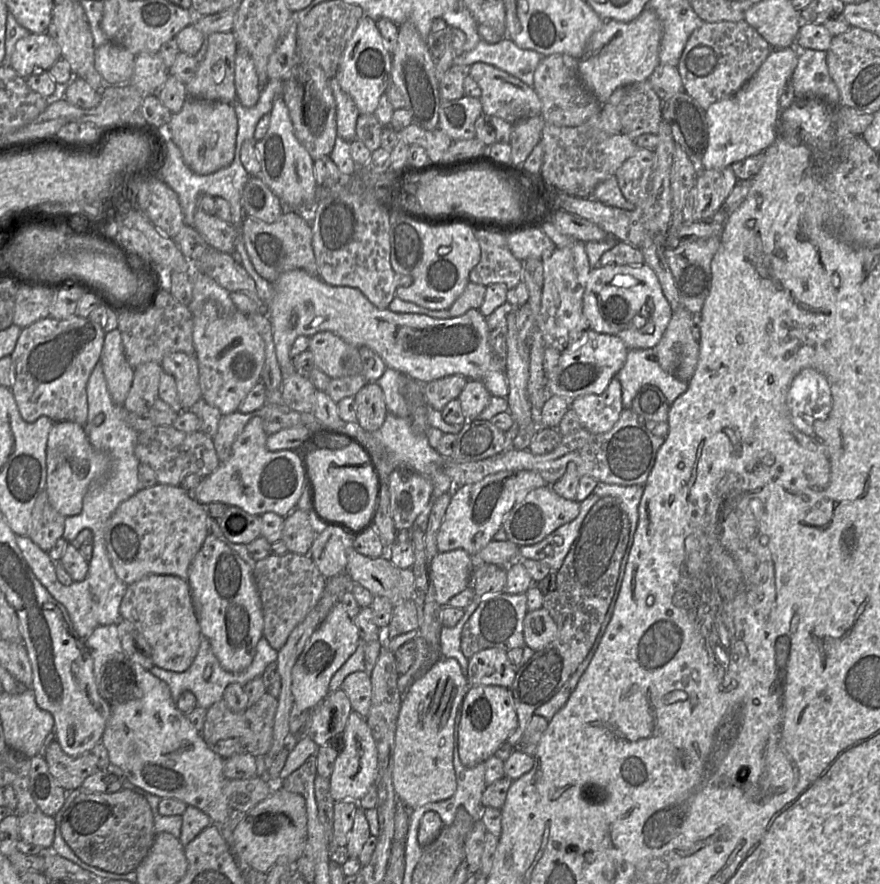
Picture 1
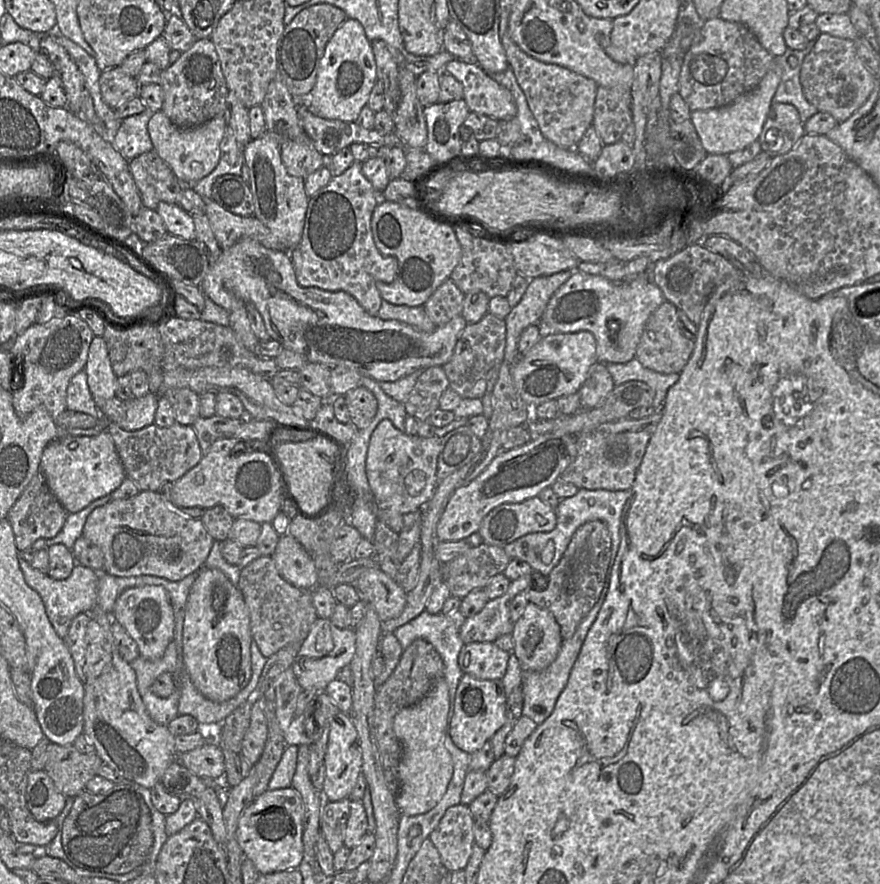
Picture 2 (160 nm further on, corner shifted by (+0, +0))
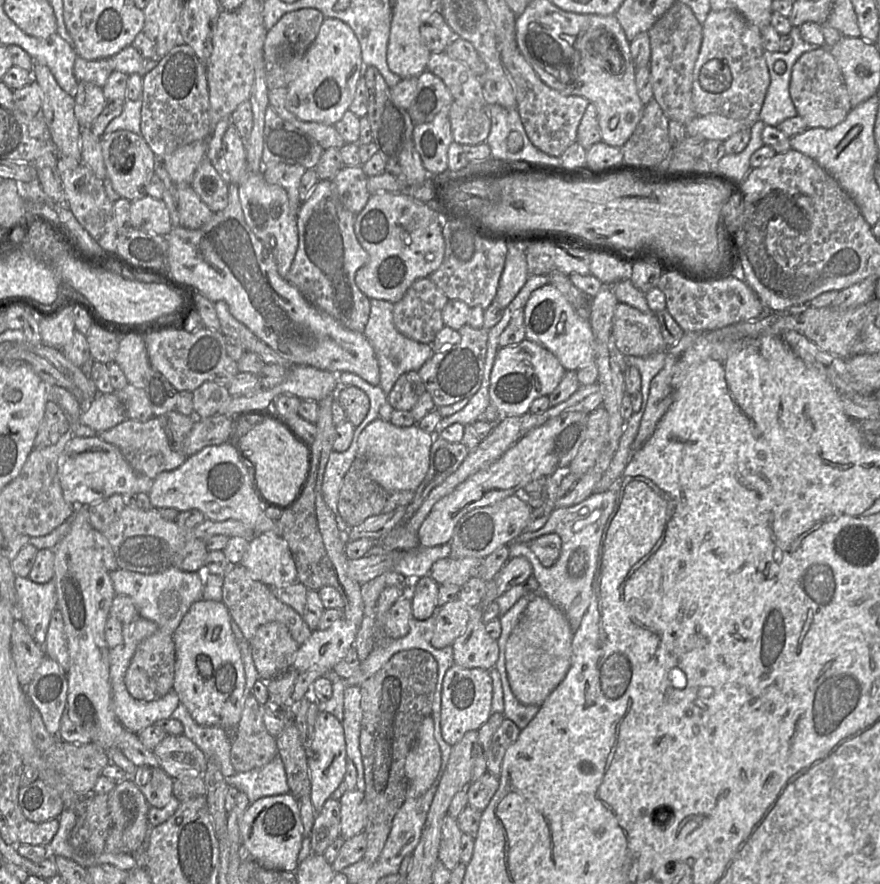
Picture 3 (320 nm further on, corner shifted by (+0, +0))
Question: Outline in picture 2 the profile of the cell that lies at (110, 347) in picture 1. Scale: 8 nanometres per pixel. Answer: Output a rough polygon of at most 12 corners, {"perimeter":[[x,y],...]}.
{"perimeter":[[94,336],[83,369],[96,405],[115,397],[106,343]]}

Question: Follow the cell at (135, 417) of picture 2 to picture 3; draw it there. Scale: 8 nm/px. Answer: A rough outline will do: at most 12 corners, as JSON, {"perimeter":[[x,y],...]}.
{"perimeter":[[114,393],[98,394],[80,421],[96,432],[125,419]]}

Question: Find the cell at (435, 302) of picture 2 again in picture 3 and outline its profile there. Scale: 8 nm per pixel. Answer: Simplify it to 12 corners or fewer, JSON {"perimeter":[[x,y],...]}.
{"perimeter":[[419,278],[393,304],[404,336],[431,344],[449,298]]}

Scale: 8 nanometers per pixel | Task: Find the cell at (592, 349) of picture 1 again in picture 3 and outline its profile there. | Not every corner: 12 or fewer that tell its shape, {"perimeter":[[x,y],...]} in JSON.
{"perimeter":[[524,339],[498,349],[489,400],[503,417],[529,412],[566,369]]}

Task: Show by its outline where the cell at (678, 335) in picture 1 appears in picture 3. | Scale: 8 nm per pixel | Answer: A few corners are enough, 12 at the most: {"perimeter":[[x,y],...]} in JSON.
{"perimeter":[[620,302],[611,336],[626,356],[668,347],[653,311]]}

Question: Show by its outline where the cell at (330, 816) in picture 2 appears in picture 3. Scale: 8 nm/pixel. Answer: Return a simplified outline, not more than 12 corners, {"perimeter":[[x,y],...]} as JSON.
{"perimeter":[[329,798],[307,837],[323,855],[340,837],[340,801]]}

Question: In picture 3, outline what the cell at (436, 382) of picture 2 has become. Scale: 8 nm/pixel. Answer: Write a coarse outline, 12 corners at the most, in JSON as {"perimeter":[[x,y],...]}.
{"perimeter":[[417,371],[398,377],[387,400],[409,411],[425,392]]}

